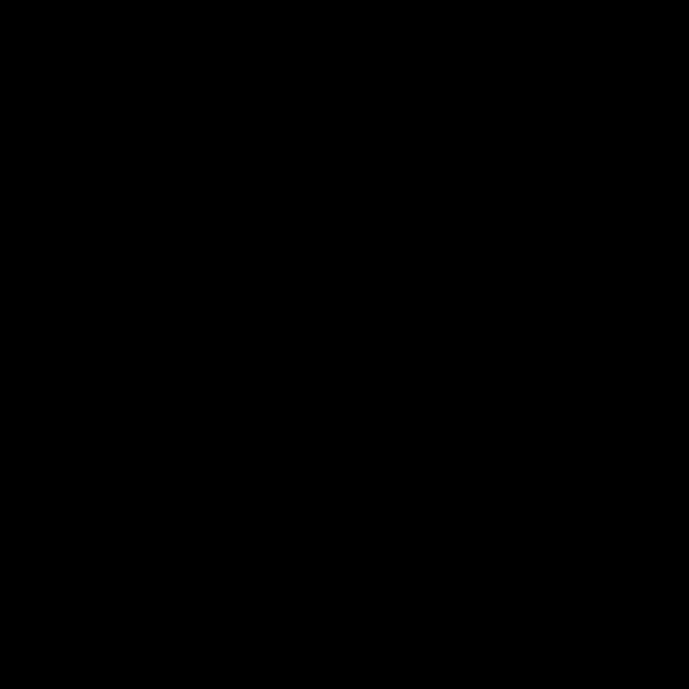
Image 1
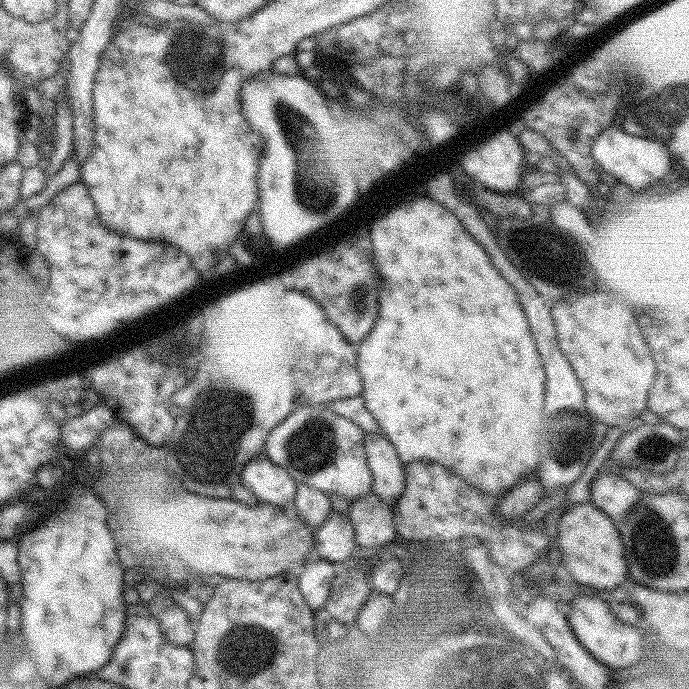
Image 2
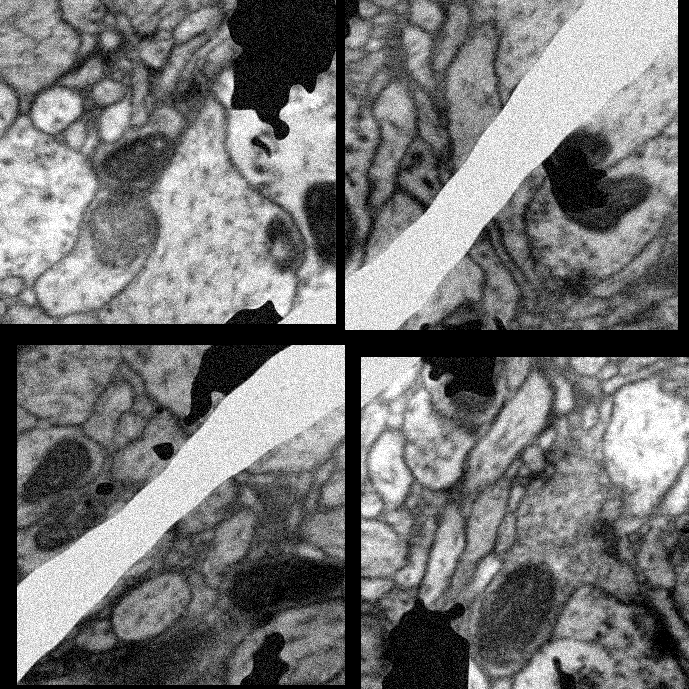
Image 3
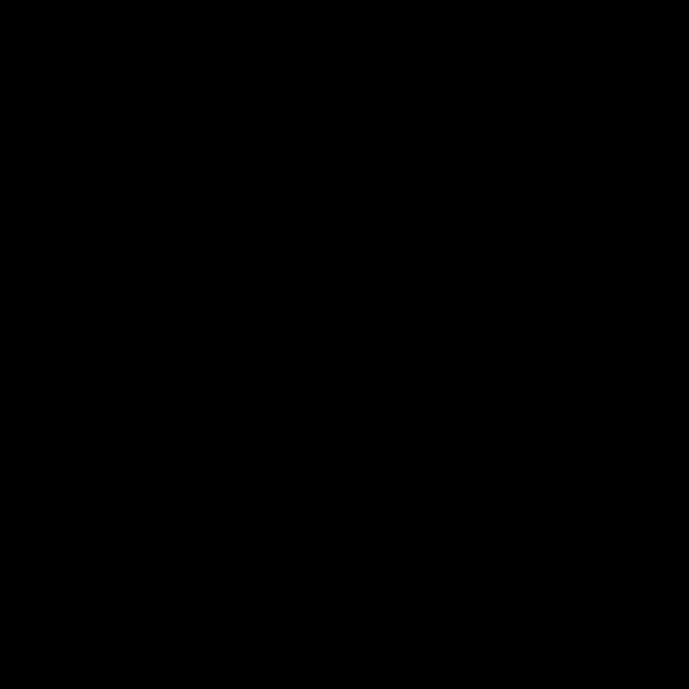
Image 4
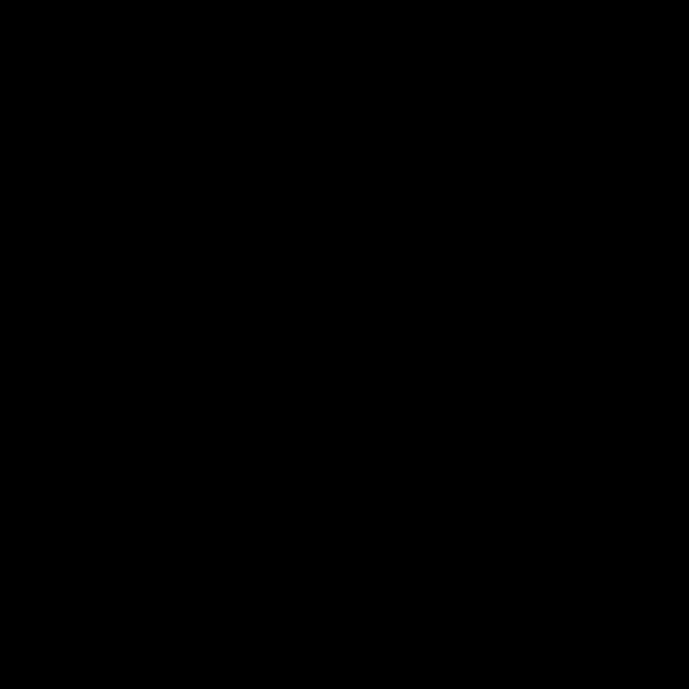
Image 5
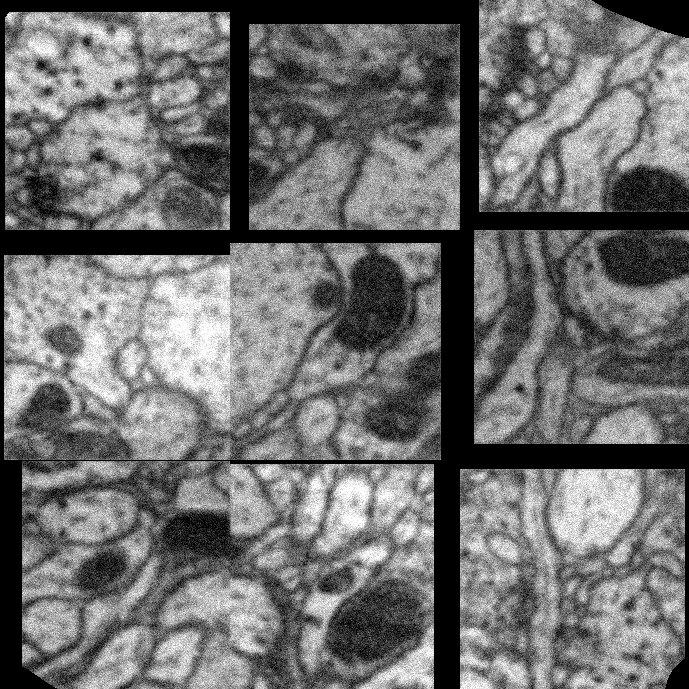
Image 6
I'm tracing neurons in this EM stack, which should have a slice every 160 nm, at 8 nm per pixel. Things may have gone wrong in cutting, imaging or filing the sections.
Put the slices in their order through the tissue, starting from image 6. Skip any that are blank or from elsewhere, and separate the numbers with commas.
6, 3, 2

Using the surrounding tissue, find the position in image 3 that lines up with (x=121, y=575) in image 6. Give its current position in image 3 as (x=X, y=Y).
(x=208, y=640)

